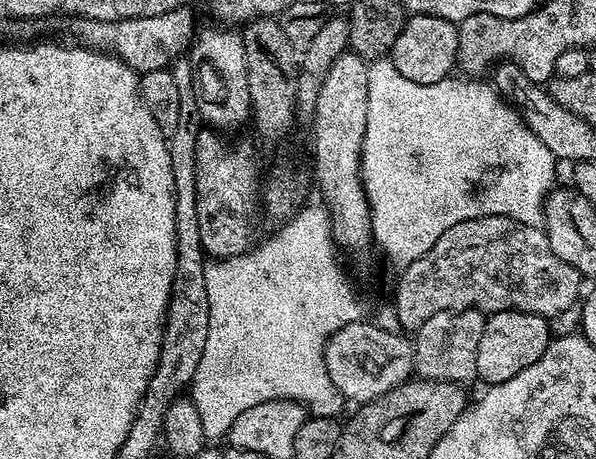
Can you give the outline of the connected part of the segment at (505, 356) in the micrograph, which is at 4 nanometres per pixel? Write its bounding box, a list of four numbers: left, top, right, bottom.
[476,311,550,385]

